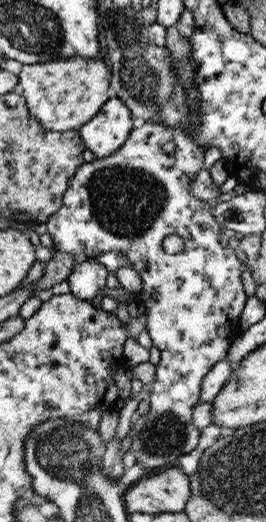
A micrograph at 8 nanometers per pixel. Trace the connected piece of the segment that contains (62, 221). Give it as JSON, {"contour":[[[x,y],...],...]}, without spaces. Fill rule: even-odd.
{"contour":[[[146,123],[139,127],[139,129],[133,129],[131,135],[129,135],[128,142],[124,144],[121,151],[117,151],[116,154],[109,157],[97,158],[91,162],[84,162],[82,167],[77,169],[75,176],[70,180],[69,188],[63,195],[63,203],[59,211],[56,211],[51,218],[48,219],[47,233],[53,238],[53,246],[57,249],[57,253],[70,253],[78,259],[85,259],[89,256],[97,256],[113,250],[121,250],[127,258],[127,266],[132,267],[141,276],[142,289],[131,295],[131,299],[136,303],[143,303],[146,307],[147,313],[147,325],[146,329],[152,339],[152,345],[159,349],[160,362],[156,365],[156,377],[152,387],[151,395],[148,400],[148,411],[146,415],[141,415],[133,426],[131,426],[130,451],[133,453],[136,459],[136,463],[141,463],[145,473],[148,471],[155,471],[159,467],[177,468],[179,458],[187,453],[191,453],[201,438],[201,428],[195,428],[193,425],[193,411],[199,404],[199,395],[201,395],[202,386],[204,383],[204,377],[213,369],[216,363],[225,360],[228,357],[228,349],[231,347],[233,341],[240,335],[240,315],[245,307],[247,293],[243,288],[243,279],[241,262],[235,256],[234,250],[228,247],[228,239],[223,237],[221,230],[222,226],[217,223],[213,213],[211,213],[212,207],[205,200],[197,199],[189,193],[189,183],[195,178],[195,175],[203,169],[203,157],[205,151],[201,147],[197,146],[187,135],[184,135],[180,130],[171,129],[169,126],[163,126],[162,124]],[[167,235],[179,235],[184,242],[184,251],[177,256],[168,255],[163,251],[163,243]]]}

